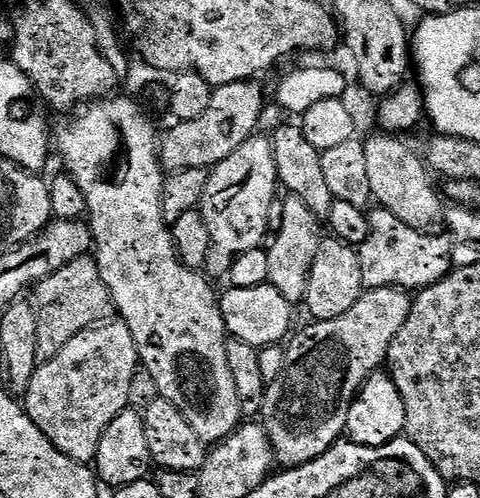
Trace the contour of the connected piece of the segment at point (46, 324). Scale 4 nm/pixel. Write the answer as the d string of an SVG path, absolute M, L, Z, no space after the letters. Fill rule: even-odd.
M85 255L66 263L66 267L54 271L54 275L39 281L34 286L34 293L36 293L34 308L38 319L38 355L41 362L54 359L54 355L58 355L58 351L62 351L62 347L66 347L66 343L70 343L70 339L74 339L74 335L95 325L102 325L117 316L116 304L112 301L106 283L102 283L102 275L96 266L95 256L92 255Z

